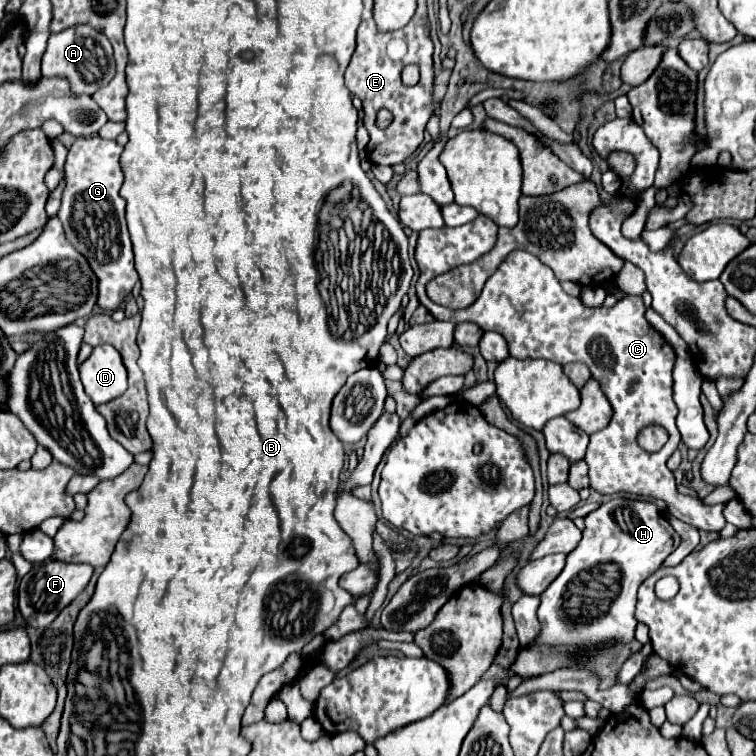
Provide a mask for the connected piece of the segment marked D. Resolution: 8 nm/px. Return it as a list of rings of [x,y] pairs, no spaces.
[[[110,344],[94,348],[92,356],[80,364],[80,378],[86,394],[96,406],[122,396],[128,386],[122,356]]]

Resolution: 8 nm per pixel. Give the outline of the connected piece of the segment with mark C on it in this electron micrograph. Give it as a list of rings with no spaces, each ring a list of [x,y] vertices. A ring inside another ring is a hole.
[[[478,216],[474,222],[460,228],[438,228],[422,230],[416,242],[416,262],[418,262],[418,282],[416,296],[420,304],[436,318],[444,322],[476,322],[482,330],[494,330],[502,334],[510,346],[510,356],[514,358],[544,358],[558,364],[584,362],[592,378],[596,378],[614,408],[610,424],[590,436],[586,450],[586,462],[590,466],[590,488],[598,494],[640,494],[648,498],[660,498],[668,502],[672,516],[698,530],[720,532],[726,524],[722,508],[724,504],[706,506],[700,498],[682,496],[676,490],[674,474],[668,470],[666,460],[680,444],[680,432],[676,428],[678,408],[672,400],[672,366],[674,350],[666,344],[662,334],[654,330],[644,318],[644,302],[640,296],[624,296],[616,306],[588,308],[580,298],[568,296],[554,272],[546,268],[534,254],[524,250],[514,250],[496,272],[486,280],[478,300],[462,310],[450,310],[446,306],[434,304],[426,296],[426,282],[438,274],[450,270],[450,266],[472,264],[474,258],[486,254],[497,240],[498,226],[488,216]],[[658,424],[668,432],[668,442],[658,452],[646,452],[638,446],[638,434],[650,426]]]

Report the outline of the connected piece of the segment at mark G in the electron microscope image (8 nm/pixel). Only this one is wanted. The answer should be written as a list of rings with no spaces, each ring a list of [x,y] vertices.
[[[100,136],[76,138],[68,150],[66,158],[66,186],[62,196],[62,208],[58,218],[64,224],[66,236],[78,248],[78,252],[90,262],[94,274],[100,280],[98,306],[102,310],[118,310],[132,286],[138,282],[134,270],[134,252],[130,234],[124,220],[126,202],[120,198],[120,186],[124,182],[124,172],[120,166],[122,146],[116,140],[106,140]]]

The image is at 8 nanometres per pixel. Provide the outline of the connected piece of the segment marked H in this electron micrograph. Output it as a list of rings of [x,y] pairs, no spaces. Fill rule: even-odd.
[[[614,498],[590,512],[584,518],[584,526],[586,528],[578,548],[568,554],[564,570],[540,596],[540,634],[526,648],[520,648],[518,658],[508,668],[508,676],[520,676],[522,680],[542,676],[560,668],[568,668],[570,664],[580,662],[584,656],[590,656],[594,650],[604,650],[608,644],[630,644],[638,624],[634,618],[638,586],[674,552],[674,538],[678,548],[678,536],[674,528],[652,502]],[[600,562],[602,566],[596,566]],[[592,566],[594,570],[590,570]],[[580,570],[586,578],[590,578],[590,600],[596,600],[596,616],[582,618],[582,622],[594,620],[590,626],[570,626],[570,622],[562,618],[562,594],[566,592],[566,582],[570,582],[574,574],[580,576]]]

